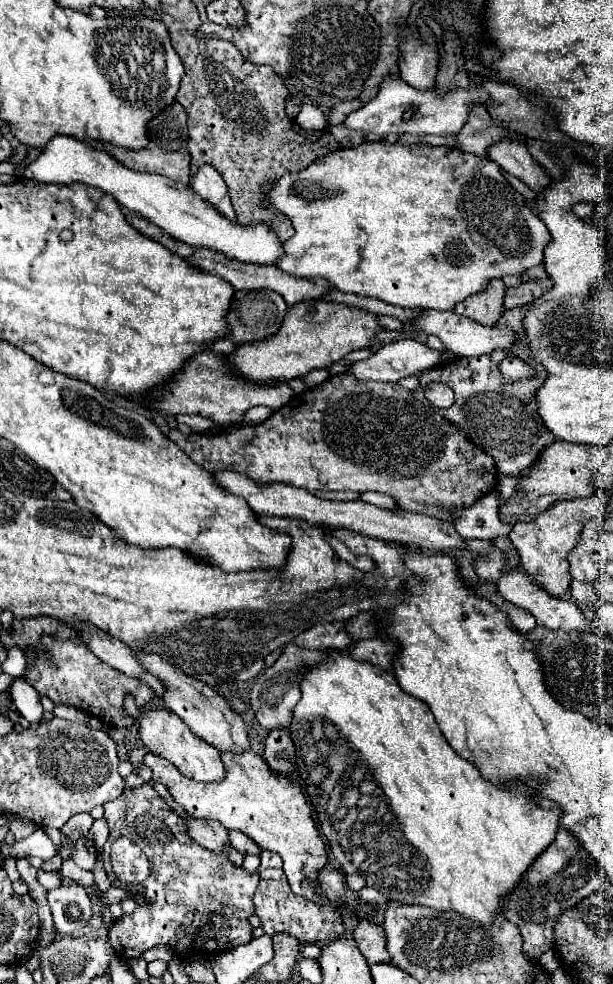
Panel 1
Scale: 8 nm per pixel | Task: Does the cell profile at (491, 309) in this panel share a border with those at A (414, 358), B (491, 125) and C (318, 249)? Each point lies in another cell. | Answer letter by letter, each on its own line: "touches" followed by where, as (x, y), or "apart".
A: apart
B: apart
C: touches (475, 293)

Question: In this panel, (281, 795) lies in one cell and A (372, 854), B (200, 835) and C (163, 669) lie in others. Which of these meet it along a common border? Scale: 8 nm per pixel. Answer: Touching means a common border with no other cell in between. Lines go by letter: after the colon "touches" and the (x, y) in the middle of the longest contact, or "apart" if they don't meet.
A: touches (307, 799)
B: touches (209, 820)
C: touches (234, 752)

